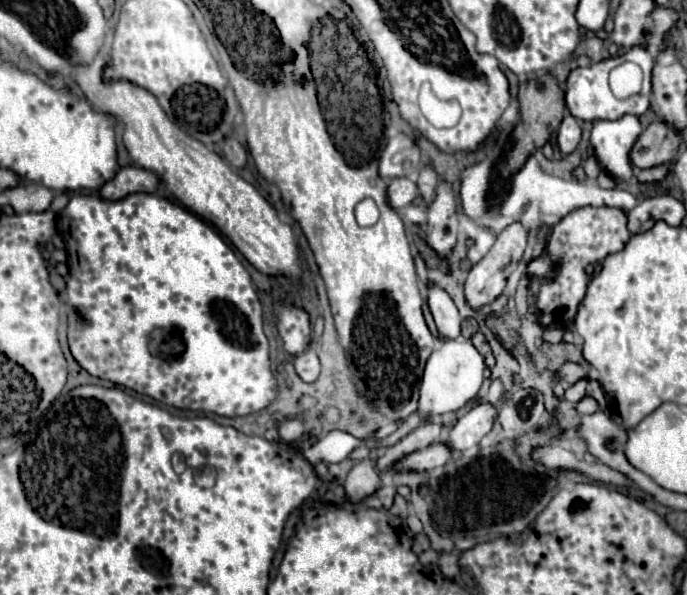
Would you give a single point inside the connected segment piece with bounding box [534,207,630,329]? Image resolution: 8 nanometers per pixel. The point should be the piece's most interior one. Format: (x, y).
(588, 234)

